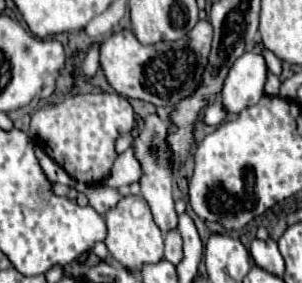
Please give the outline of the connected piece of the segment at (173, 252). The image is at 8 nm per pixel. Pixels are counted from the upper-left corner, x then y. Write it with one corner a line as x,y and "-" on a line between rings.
169,230
165,234
165,260
177,264
183,258
183,240
177,230

